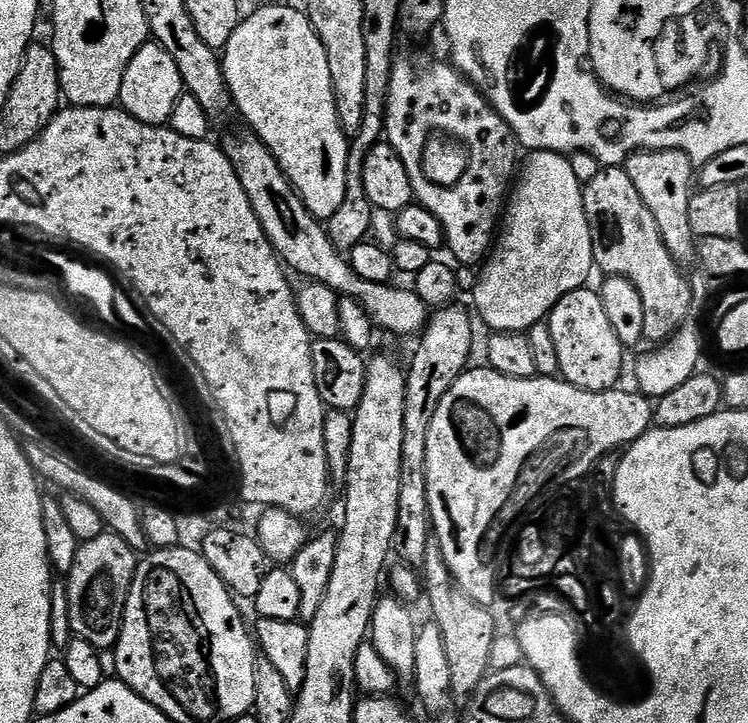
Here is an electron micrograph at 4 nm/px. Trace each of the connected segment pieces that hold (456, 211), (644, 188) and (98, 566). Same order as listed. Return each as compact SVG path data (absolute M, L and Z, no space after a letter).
M420 56L416 60L416 64L412 60L400 59L397 59L393 63L390 90L388 91L388 105L386 106L386 114L384 115L384 130L387 143L392 144L394 150L398 150L398 158L402 158L403 164L406 165L406 174L410 174L413 197L423 208L430 210L430 214L434 214L441 226L444 227L446 248L447 251L452 251L453 258L451 257L451 259L457 265L476 263L476 265L479 265L489 255L490 249L493 247L494 233L501 223L502 213L506 205L506 197L513 187L514 177L518 172L518 157L516 158L518 141L515 134L512 133L512 127L493 110L492 103L484 97L483 92L468 77L460 75L459 70L451 63L445 62L445 64L439 64L438 61L431 60L428 56Z
M678 150L635 152L622 167L626 174L630 174L634 190L642 194L646 210L654 214L654 222L658 222L658 234L662 234L662 242L666 242L670 258L674 258L674 262L681 266L695 265L698 260L698 240L690 230L690 202L694 195L694 165L691 158Z
M105 530L98 538L83 541L74 558L73 569L66 575L68 582L68 624L72 627L71 635L78 640L90 642L98 649L115 649L123 629L124 610L130 594L132 579L138 563L137 553L115 533Z

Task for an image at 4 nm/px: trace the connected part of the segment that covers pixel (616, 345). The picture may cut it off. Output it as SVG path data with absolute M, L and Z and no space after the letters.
M588 286L574 289L566 294L551 310L546 323L550 334L554 334L554 347L558 349L560 376L575 388L585 388L588 392L607 392L617 387L616 379L624 368L626 349L618 342L606 310L602 310L599 291L592 292Z

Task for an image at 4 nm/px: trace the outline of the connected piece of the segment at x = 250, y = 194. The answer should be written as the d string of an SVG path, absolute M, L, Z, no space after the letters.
M243 131L237 136L226 137L222 151L232 163L240 190L246 194L246 198L250 198L250 206L281 261L293 273L296 271L298 275L305 276L305 281L325 284L340 296L354 298L360 303L362 310L366 310L366 314L379 331L381 328L382 331L393 332L396 336L414 335L413 337L423 333L430 310L420 301L415 290L408 289L407 292L404 288L392 288L391 283L379 284L366 282L366 278L358 278L345 253L332 245L325 225L310 215L304 201L280 169L280 164L271 150L255 132Z

